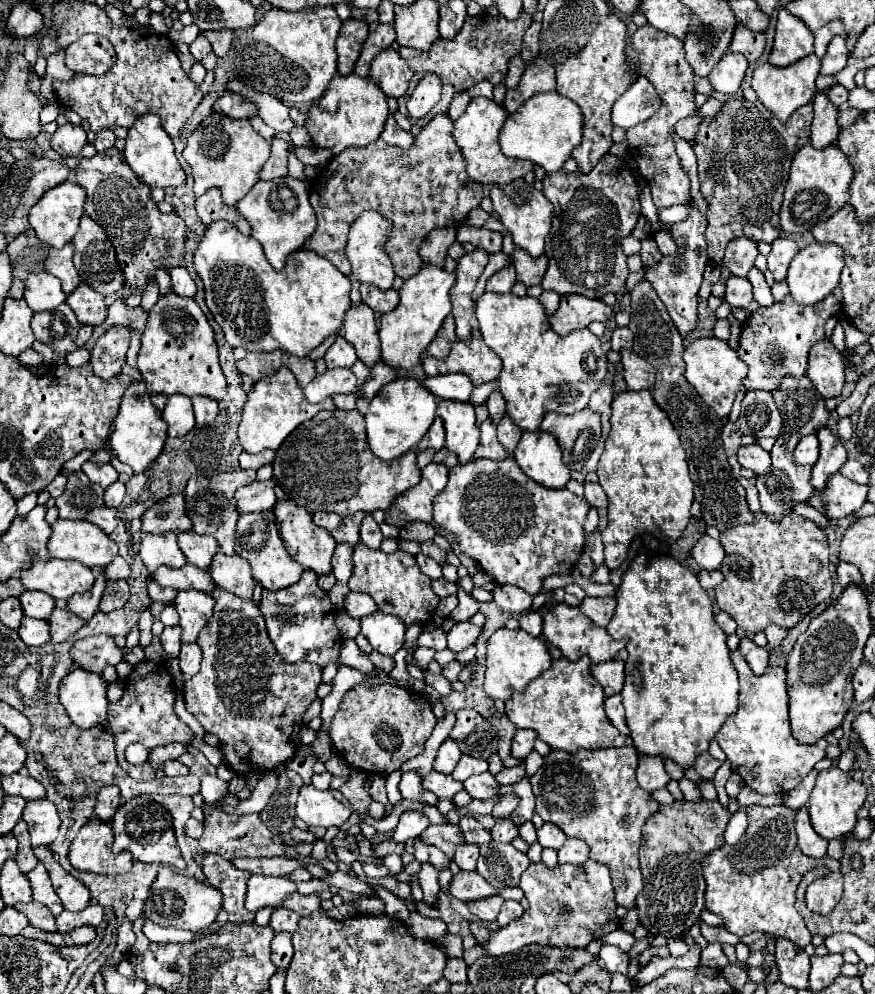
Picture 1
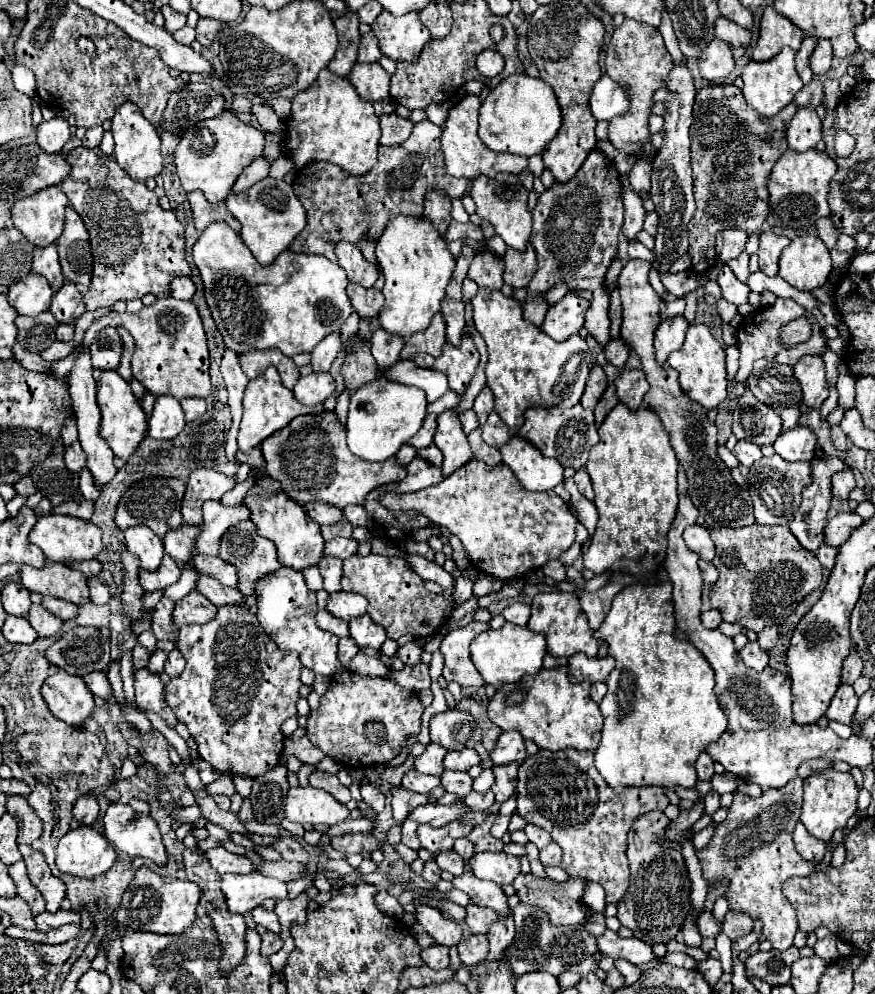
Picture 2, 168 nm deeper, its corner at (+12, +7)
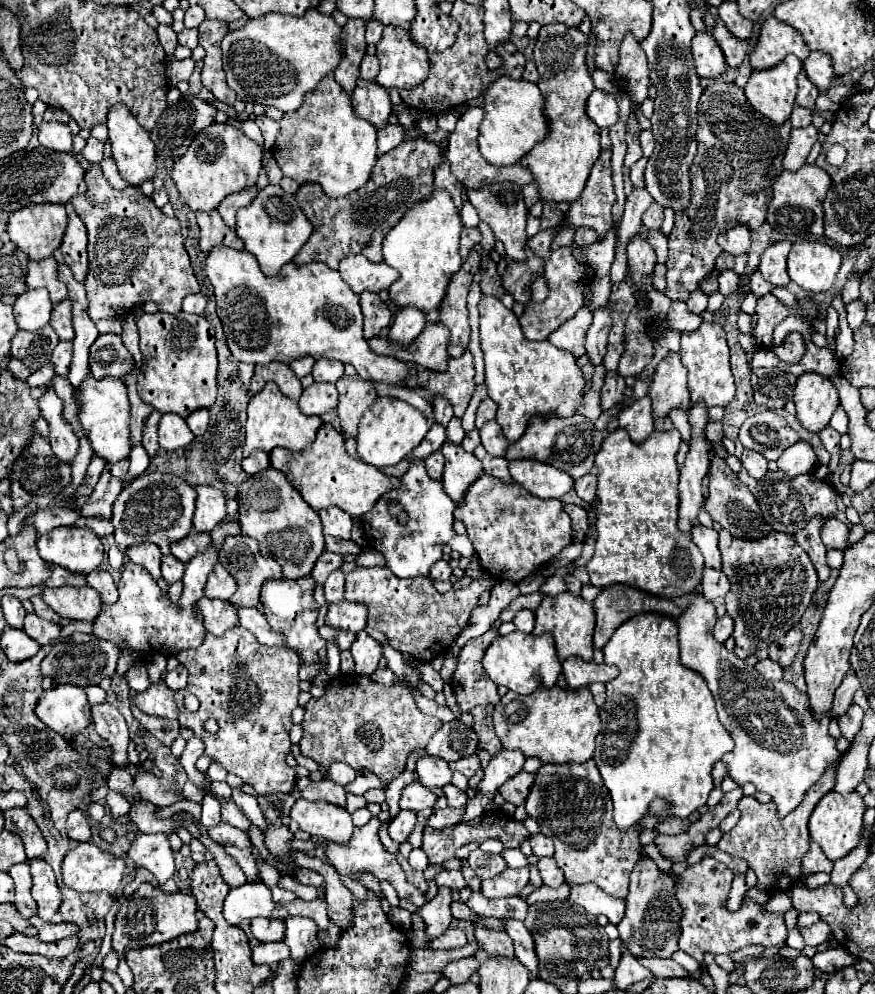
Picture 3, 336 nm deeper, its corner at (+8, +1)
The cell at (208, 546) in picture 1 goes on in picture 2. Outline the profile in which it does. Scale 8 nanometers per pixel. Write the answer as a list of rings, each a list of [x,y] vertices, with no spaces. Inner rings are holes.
[[[181,526],[175,528],[171,532],[167,532],[167,536],[163,538],[163,546],[165,552],[179,564],[185,564],[189,560],[189,554],[193,550],[195,538],[201,532],[199,526]]]

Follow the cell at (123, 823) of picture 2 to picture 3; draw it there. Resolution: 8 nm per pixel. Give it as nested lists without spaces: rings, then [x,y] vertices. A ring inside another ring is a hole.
[[[137,830],[127,858],[131,858],[137,866],[147,868],[159,884],[163,884],[175,872],[173,850],[165,834],[143,834],[141,830]]]

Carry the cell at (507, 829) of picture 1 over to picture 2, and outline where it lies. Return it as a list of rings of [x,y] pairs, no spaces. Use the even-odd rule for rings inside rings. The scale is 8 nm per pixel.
[[[487,834],[475,844],[475,852],[501,852],[503,846],[505,846],[503,840],[497,840],[491,834]]]

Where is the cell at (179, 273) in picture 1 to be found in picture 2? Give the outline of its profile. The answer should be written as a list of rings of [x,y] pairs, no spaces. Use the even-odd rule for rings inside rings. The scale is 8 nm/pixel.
[[[179,276],[175,278],[175,284],[171,288],[171,296],[177,298],[177,300],[191,300],[193,294],[195,294],[195,284],[191,282],[191,278],[185,278],[185,276]]]

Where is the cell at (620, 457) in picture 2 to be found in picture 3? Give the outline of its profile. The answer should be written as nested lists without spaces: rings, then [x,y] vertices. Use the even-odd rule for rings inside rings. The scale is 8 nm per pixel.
[[[621,428],[607,434],[601,450],[595,456],[595,466],[599,470],[597,476],[597,540],[595,554],[587,562],[587,572],[591,576],[591,584],[605,588],[611,584],[627,584],[637,586],[643,592],[675,598],[685,592],[697,590],[703,572],[703,556],[699,548],[691,542],[689,534],[681,534],[677,530],[677,484],[679,484],[679,468],[675,462],[675,454],[679,452],[679,432],[677,430],[653,430],[645,442],[631,442],[629,434]]]

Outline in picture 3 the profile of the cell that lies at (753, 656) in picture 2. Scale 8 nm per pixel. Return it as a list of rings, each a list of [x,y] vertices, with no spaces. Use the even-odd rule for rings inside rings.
[[[761,660],[761,662],[757,662],[755,664],[755,670],[757,672],[761,672],[765,678],[769,678],[769,680],[779,680],[781,676],[783,676],[783,668],[777,664],[777,662],[773,662],[773,660]]]

